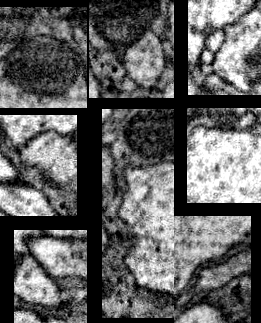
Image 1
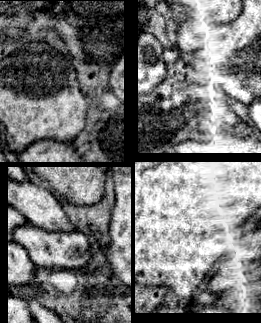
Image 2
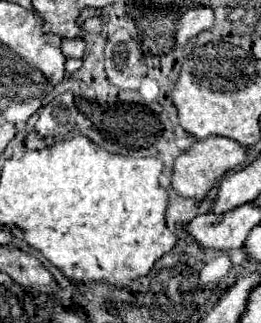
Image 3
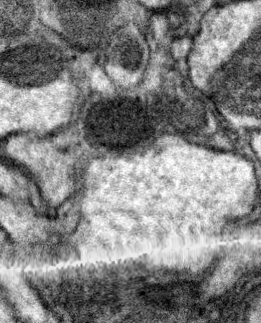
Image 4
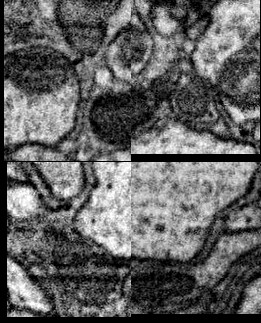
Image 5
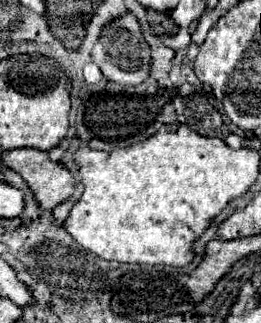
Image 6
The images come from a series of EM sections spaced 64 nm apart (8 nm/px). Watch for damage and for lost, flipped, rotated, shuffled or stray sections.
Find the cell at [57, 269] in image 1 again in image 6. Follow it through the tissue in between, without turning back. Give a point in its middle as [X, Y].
[5, 202]

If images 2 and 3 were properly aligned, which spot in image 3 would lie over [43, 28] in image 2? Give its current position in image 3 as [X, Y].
[209, 23]

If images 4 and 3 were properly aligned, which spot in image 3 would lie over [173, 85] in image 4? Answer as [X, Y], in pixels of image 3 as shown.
[81, 81]

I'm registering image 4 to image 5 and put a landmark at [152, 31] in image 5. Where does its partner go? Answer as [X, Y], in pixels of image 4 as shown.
[148, 39]

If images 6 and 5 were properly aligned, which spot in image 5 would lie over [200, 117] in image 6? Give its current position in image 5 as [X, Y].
[193, 109]

